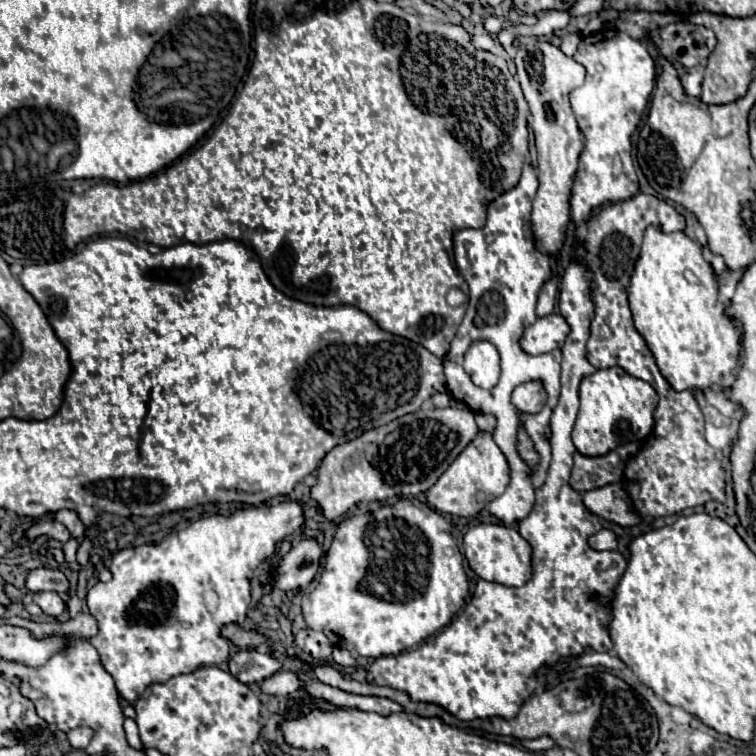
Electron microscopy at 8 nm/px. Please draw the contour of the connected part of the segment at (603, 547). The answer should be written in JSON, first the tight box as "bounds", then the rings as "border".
{"bounds":[588,529,618,551],"border":[[[602,529],[598,533],[594,533],[590,539],[588,539],[590,547],[592,549],[598,549],[598,551],[614,551],[618,547],[618,541],[616,541],[616,535],[610,531],[610,529]]]}

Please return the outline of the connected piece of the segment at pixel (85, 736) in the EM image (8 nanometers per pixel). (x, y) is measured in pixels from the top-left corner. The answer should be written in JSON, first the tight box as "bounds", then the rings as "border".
{"bounds":[68,727,94,749],"border":[[[78,727],[68,733],[68,741],[72,743],[74,749],[86,749],[86,745],[90,743],[90,737],[94,737],[94,729],[86,729],[86,727]]]}

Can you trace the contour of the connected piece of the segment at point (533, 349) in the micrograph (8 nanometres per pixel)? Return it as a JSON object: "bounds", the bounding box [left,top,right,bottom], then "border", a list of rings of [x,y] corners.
{"bounds":[520,313,570,355],"border":[[[552,313],[530,325],[524,331],[520,345],[530,355],[550,353],[554,349],[562,349],[566,333],[570,333],[570,325],[566,325],[566,319],[560,313]]]}

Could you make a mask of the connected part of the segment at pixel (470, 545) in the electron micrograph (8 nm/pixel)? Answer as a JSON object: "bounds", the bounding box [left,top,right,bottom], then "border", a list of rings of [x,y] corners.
{"bounds":[464,523,532,587],"border":[[[480,523],[464,535],[464,555],[468,559],[468,565],[472,571],[486,579],[500,585],[510,587],[522,587],[532,577],[532,549],[526,539],[520,537],[520,533],[506,525],[492,525],[492,523]]]}

